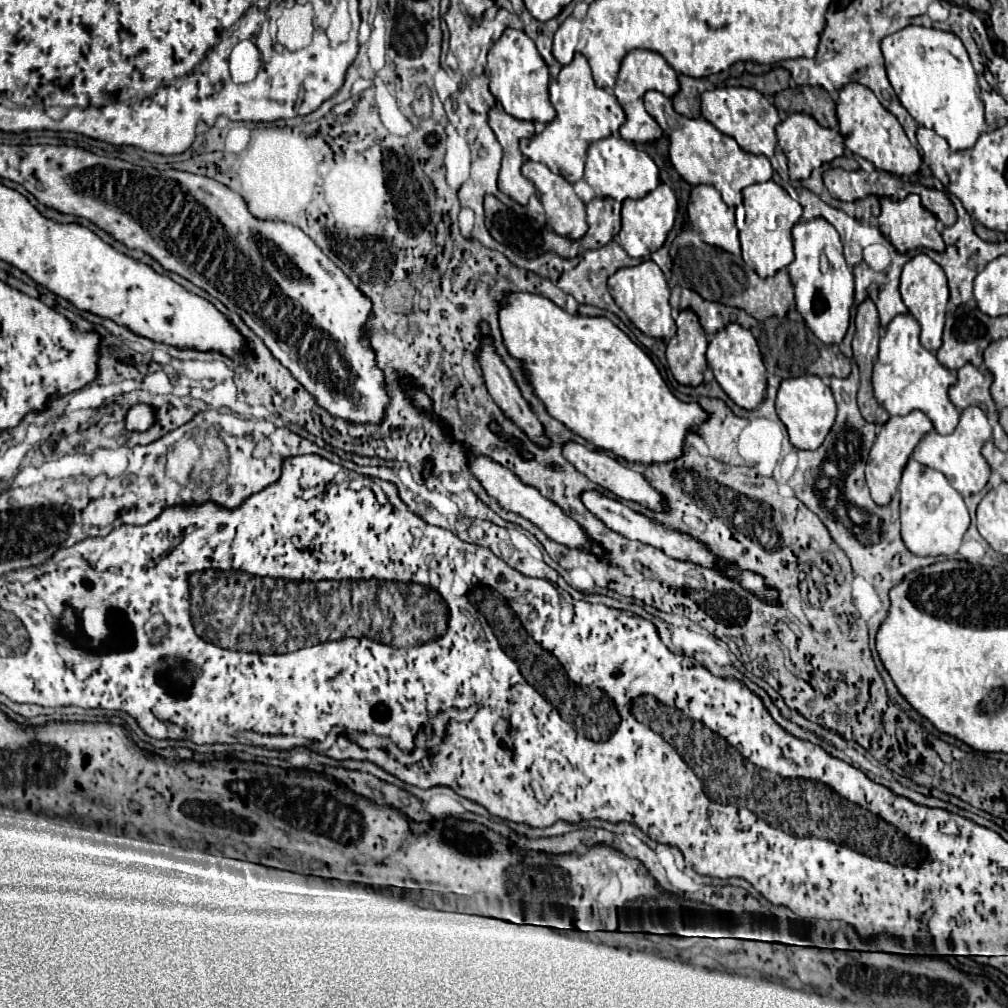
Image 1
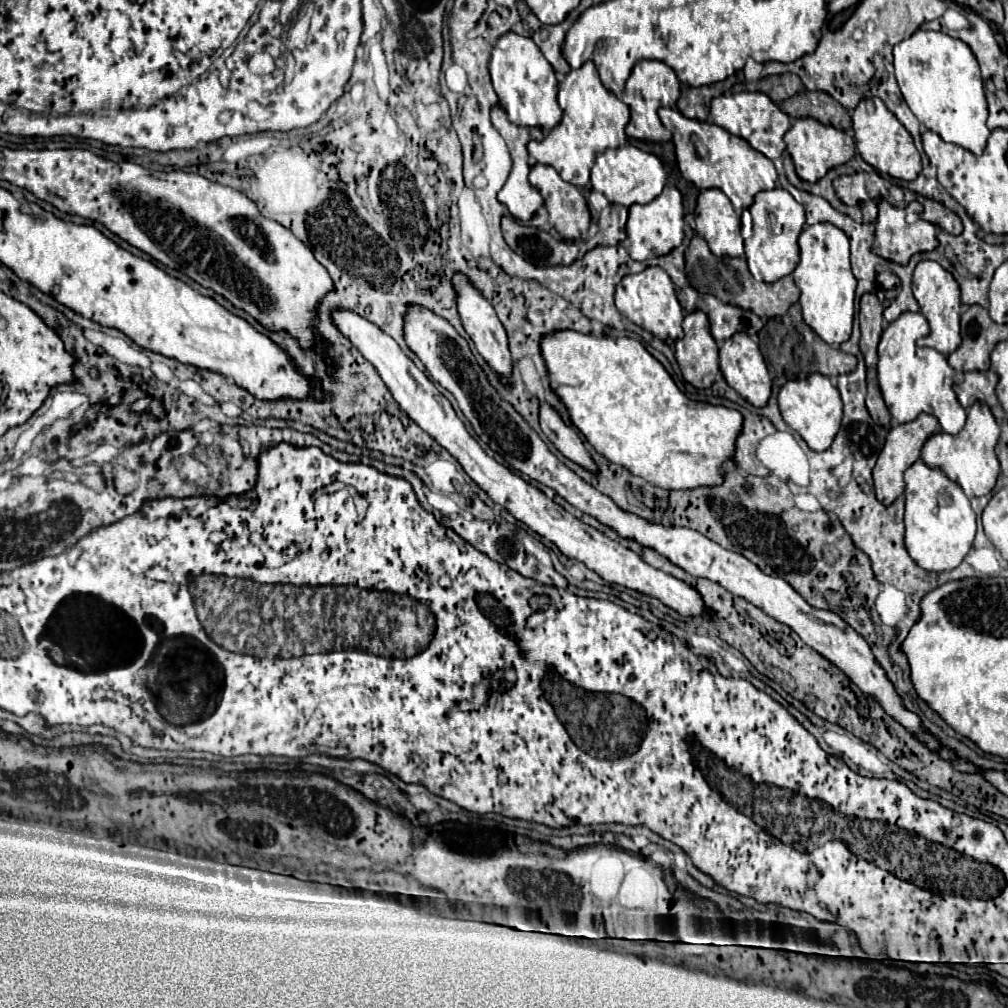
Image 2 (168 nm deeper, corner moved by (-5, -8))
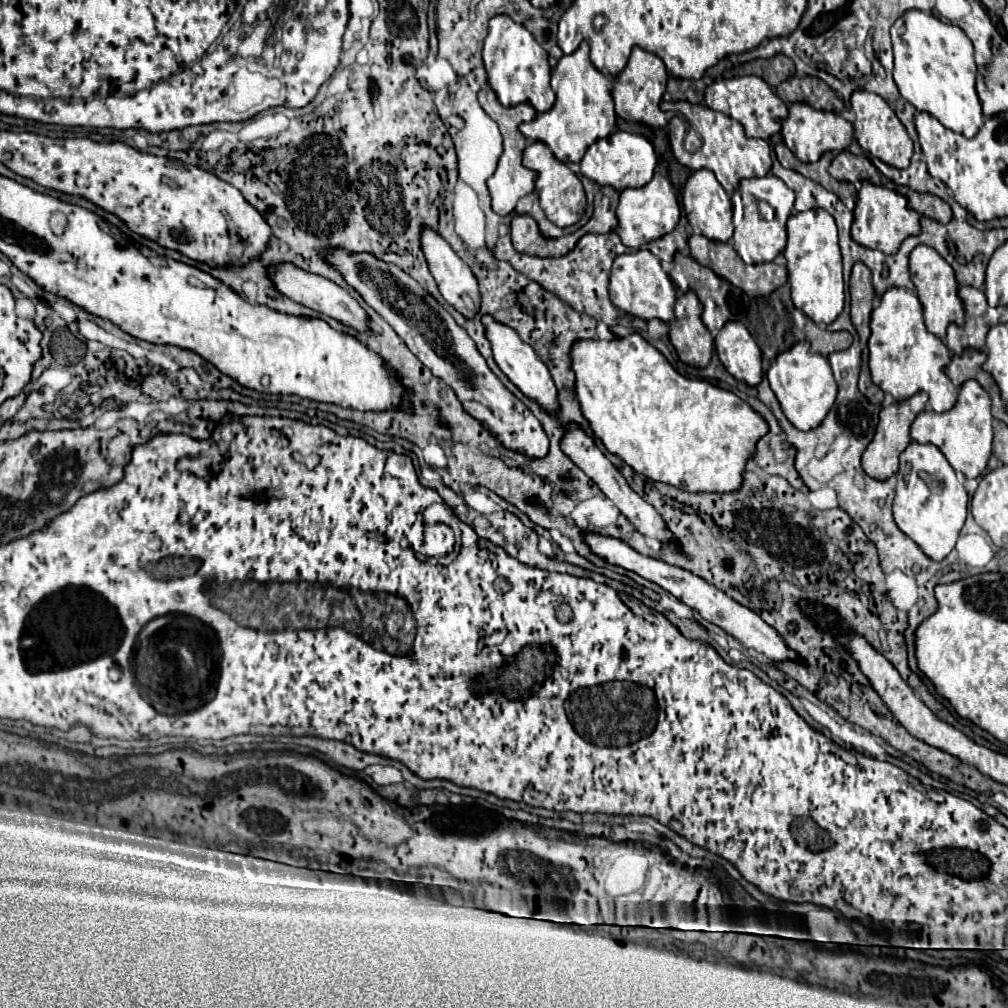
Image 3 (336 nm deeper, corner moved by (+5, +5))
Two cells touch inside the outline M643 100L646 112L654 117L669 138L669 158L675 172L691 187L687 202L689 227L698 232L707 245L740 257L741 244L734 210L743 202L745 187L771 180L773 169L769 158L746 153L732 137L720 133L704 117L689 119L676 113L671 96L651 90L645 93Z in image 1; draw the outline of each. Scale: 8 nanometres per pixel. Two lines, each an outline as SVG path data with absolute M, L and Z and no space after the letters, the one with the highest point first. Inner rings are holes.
M651 90L644 95L646 112L660 125L663 134L669 138L669 158L679 174L690 187L712 185L721 193L722 201L728 207L736 208L743 202L742 191L745 187L771 180L773 169L765 155L752 155L740 149L736 141L720 133L704 117L689 119L674 111L671 96Z
M695 185L688 193L689 227L701 235L707 245L741 256L735 208L722 201L721 193L712 185Z

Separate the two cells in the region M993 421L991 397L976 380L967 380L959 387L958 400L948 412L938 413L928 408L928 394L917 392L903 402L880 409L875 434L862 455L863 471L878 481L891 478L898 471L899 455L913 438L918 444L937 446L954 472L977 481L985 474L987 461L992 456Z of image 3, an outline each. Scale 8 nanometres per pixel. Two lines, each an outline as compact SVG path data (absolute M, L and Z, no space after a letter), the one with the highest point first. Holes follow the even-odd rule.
M967 380L958 389L958 400L948 412L938 413L927 408L910 426L910 437L918 444L933 444L944 454L954 472L977 481L987 469L992 456L993 427L992 401L976 380Z
M917 392L903 402L894 402L890 406L882 407L878 415L877 428L871 442L862 455L863 471L874 480L885 481L896 474L899 468L899 455L911 442L910 426L915 418L928 408L928 394Z

